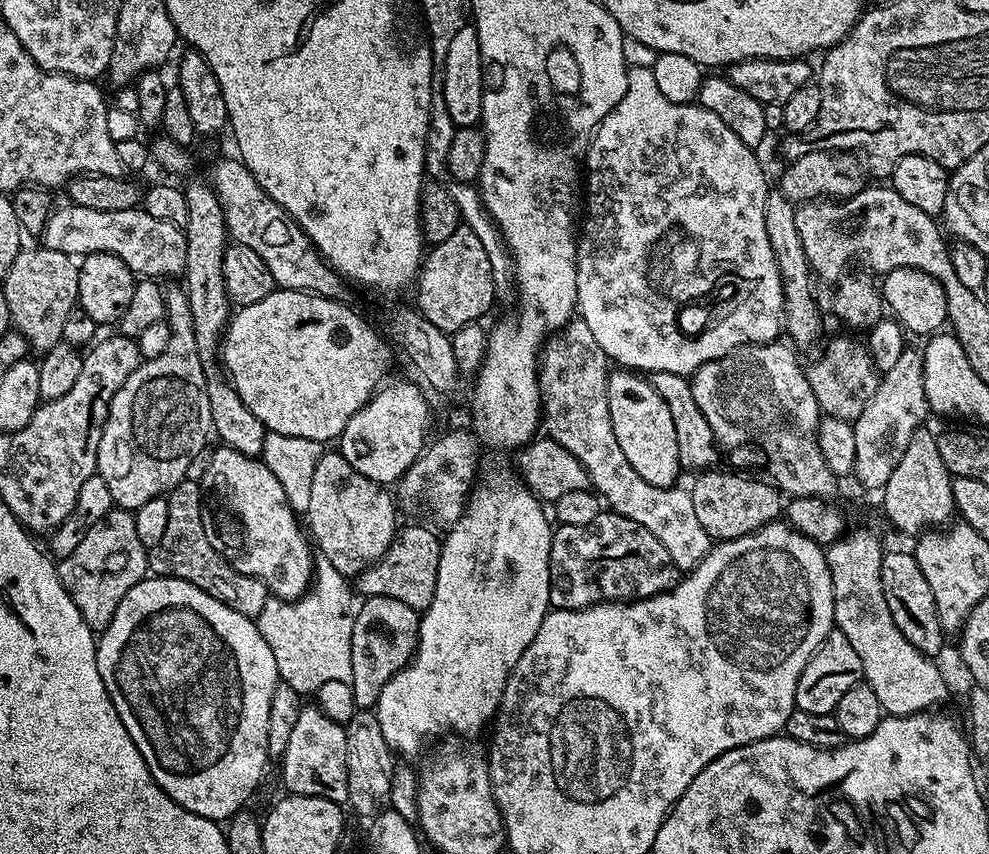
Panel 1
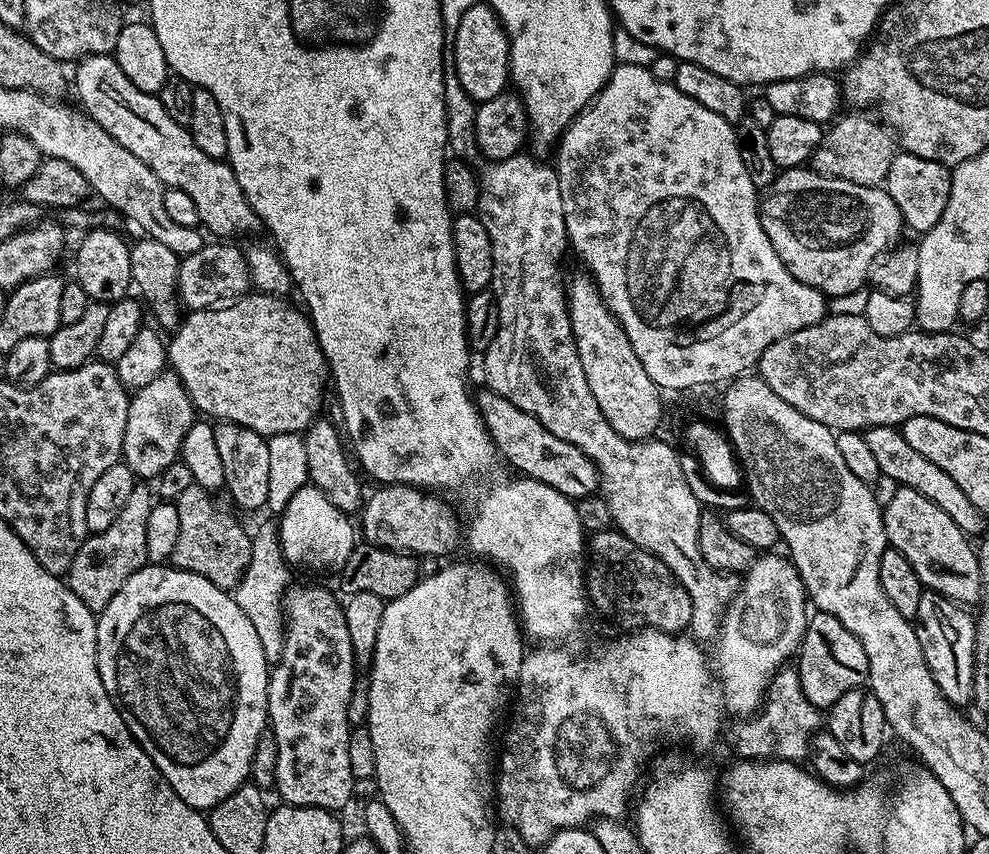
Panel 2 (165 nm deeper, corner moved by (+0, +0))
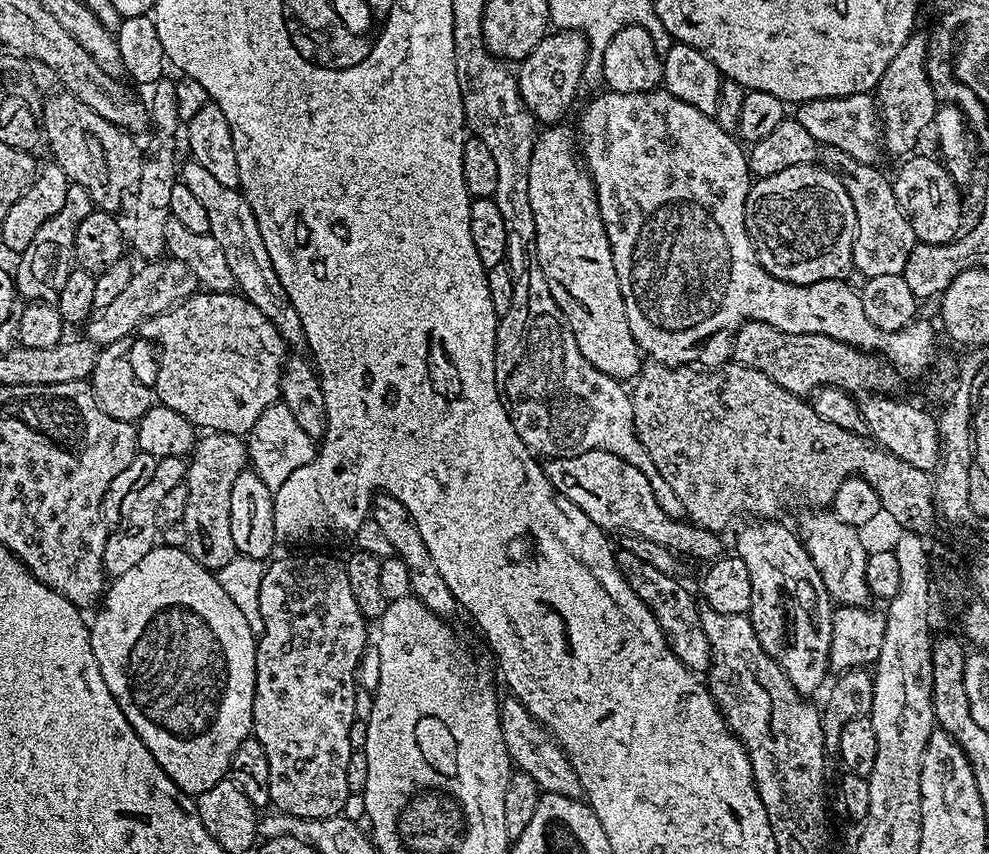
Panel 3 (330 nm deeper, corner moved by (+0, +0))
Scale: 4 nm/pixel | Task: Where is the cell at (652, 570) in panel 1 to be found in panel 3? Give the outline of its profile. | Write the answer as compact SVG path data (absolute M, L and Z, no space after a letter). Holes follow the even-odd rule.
M616 552L616 565L621 574L626 578L630 590L642 598L642 602L654 614L658 626L664 631L664 636L668 639L668 645L674 650L674 654L685 666L697 674L707 673L709 664L712 663L712 651L710 642L706 640L706 630L702 630L700 621L700 608L698 600L691 596L676 576L662 574L662 570L654 570L650 562L642 562L642 558L637 558L629 552Z

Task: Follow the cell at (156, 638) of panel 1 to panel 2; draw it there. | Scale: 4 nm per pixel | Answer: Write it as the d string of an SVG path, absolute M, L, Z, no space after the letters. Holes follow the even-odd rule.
M149 563L140 568L110 598L110 602L98 614L96 622L96 665L98 674L102 678L102 686L110 694L118 714L126 722L130 734L146 750L146 754L158 766L158 770L170 782L170 786L192 808L210 810L218 802L230 798L238 786L242 786L251 777L252 759L254 758L254 745L258 743L258 734L268 724L268 678L270 675L270 661L262 650L262 642L258 642L258 633L246 614L238 606L235 595L229 594L225 589L214 586L206 578L193 572L187 572L175 566Z

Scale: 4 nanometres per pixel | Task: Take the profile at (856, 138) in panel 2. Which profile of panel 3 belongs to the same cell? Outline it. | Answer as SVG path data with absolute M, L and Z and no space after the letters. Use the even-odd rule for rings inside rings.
M913 34L906 38L902 50L894 54L886 74L876 83L875 99L882 121L882 144L892 156L907 157L917 151L916 143L924 136L924 131L933 127L938 101L936 92L928 77L928 36Z

